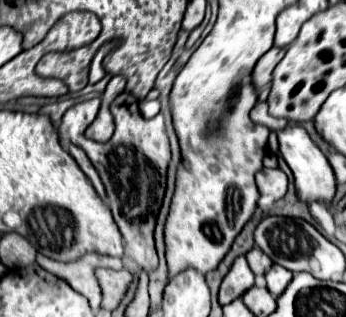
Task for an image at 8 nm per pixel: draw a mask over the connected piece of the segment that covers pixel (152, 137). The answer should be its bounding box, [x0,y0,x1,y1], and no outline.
[59,93,171,271]

